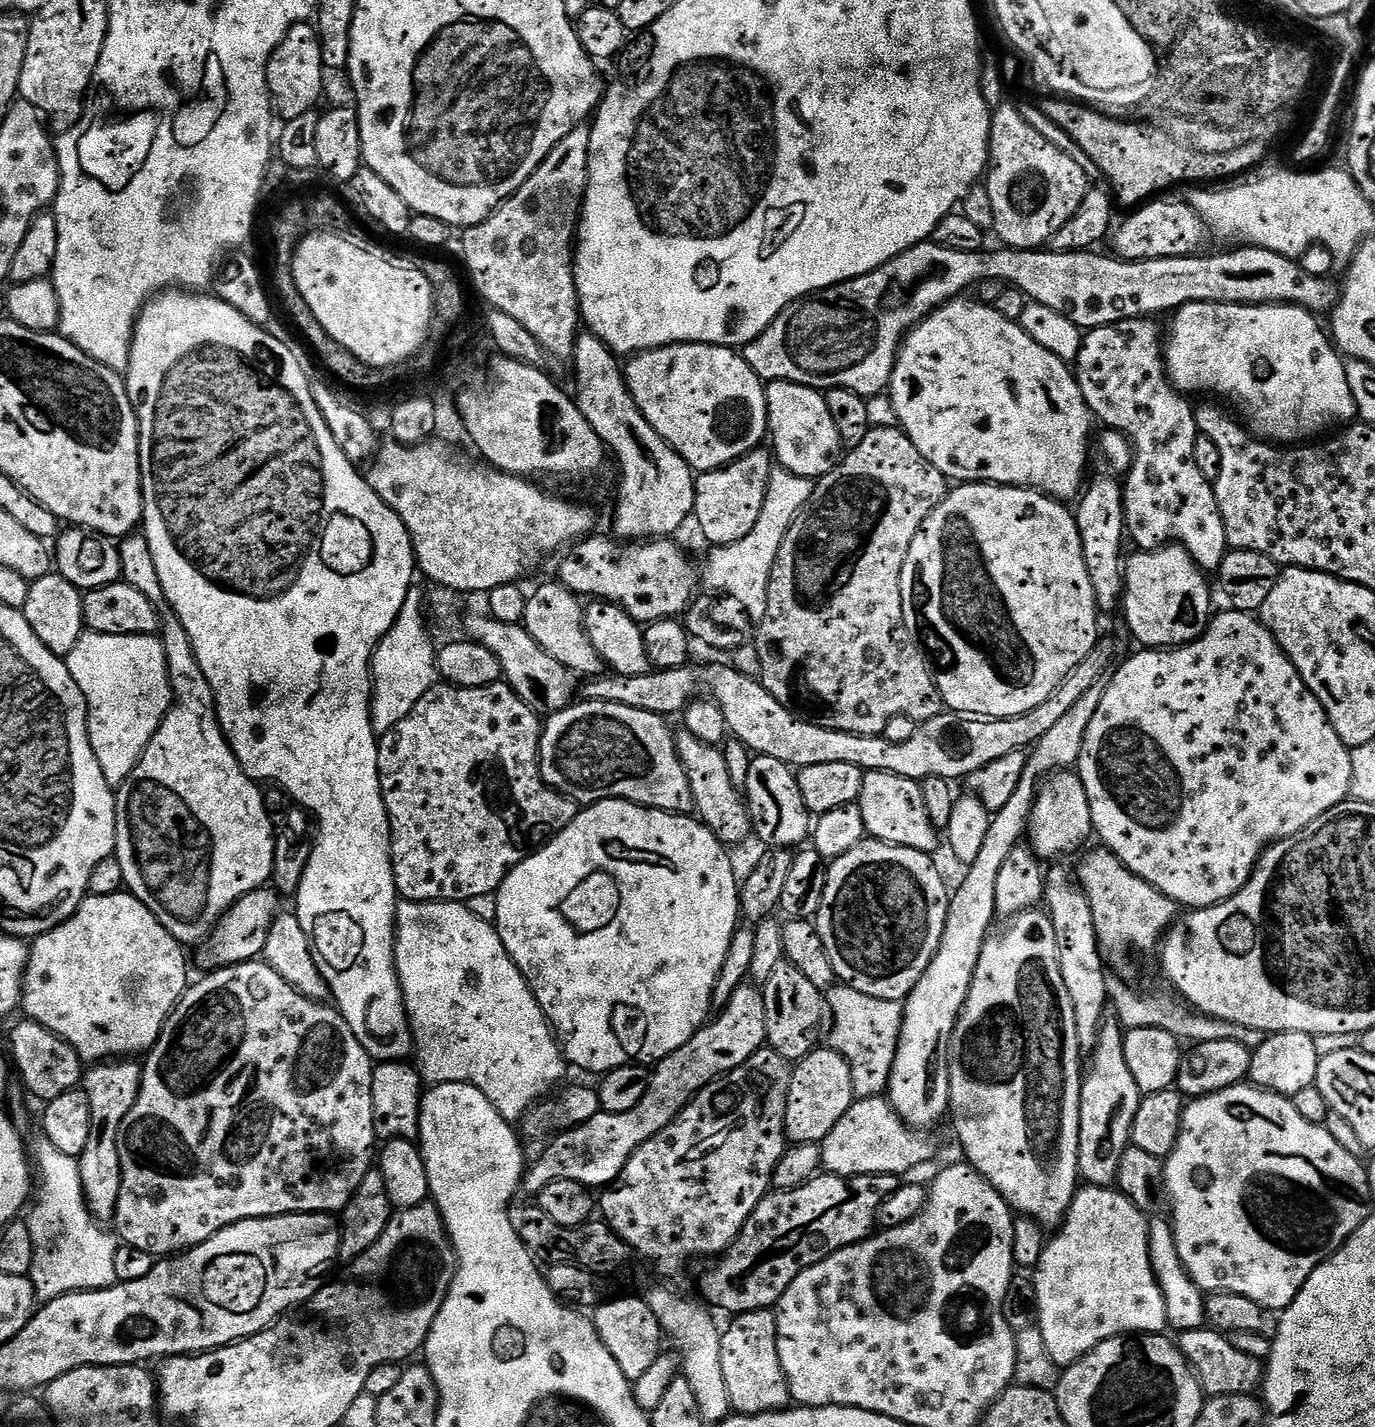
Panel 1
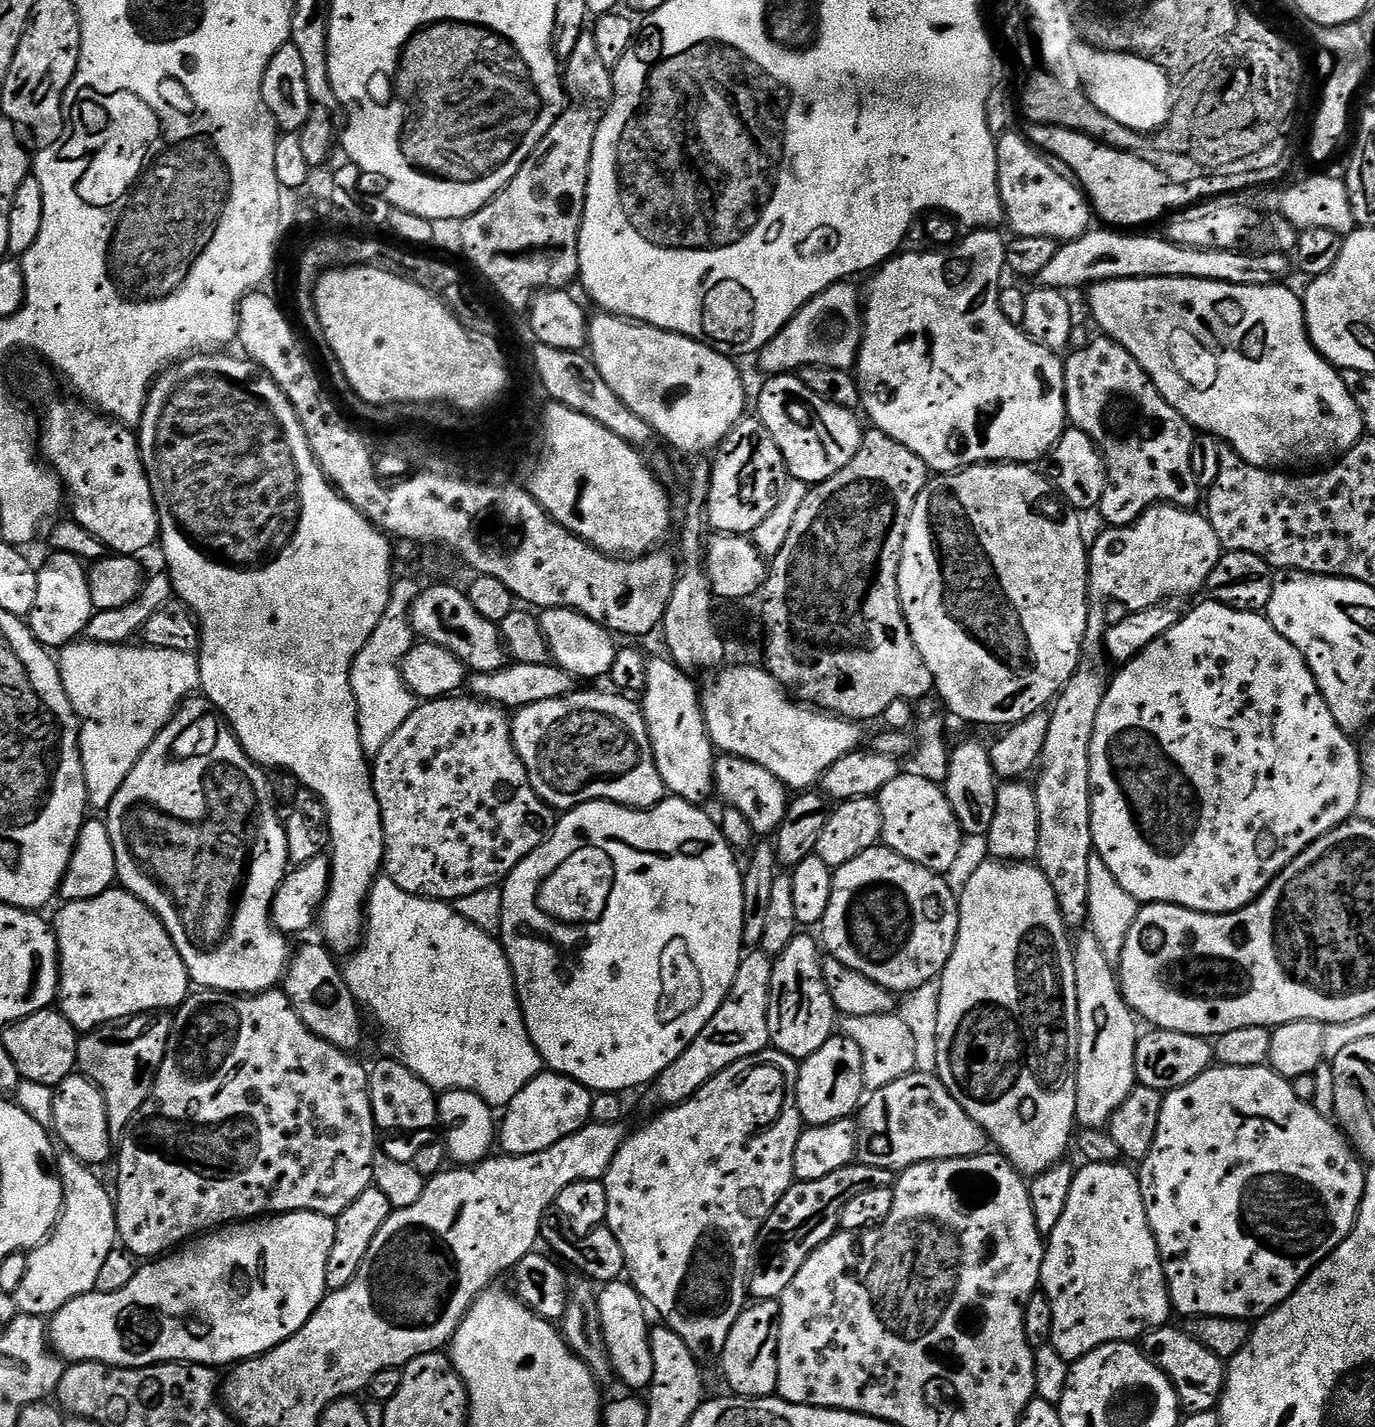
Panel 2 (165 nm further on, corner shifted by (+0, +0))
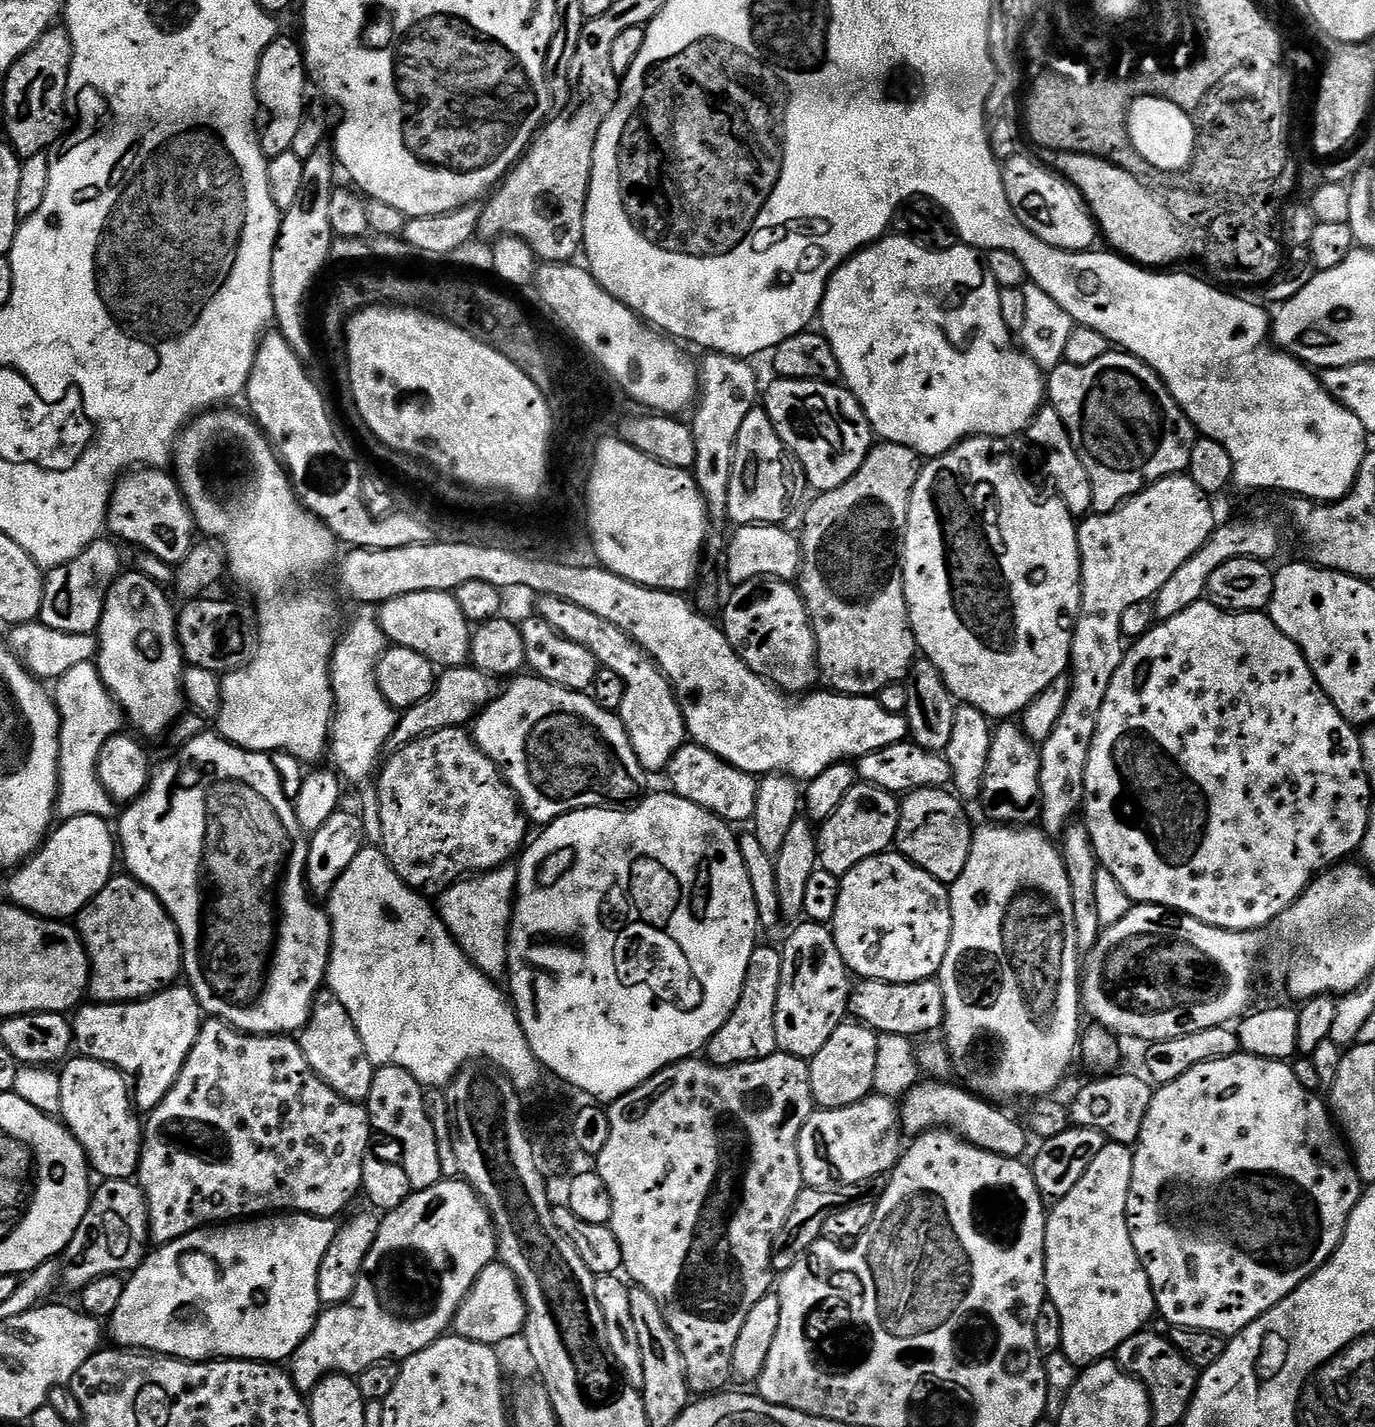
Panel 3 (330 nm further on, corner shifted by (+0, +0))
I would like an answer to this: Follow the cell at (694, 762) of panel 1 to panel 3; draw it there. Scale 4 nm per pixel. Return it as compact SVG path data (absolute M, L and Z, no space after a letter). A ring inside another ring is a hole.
M540 596L538 602L539 616L550 622L554 630L570 638L570 642L578 642L589 648L603 667L614 670L614 674L622 678L626 694L622 698L618 715L630 738L630 746L634 746L634 754L638 754L638 762L645 773L663 773L676 751L685 744L686 729L672 686L661 672L660 665L621 628L606 622L606 618L598 618L598 614L582 610L582 606L574 606L574 602L566 602L562 598Z

